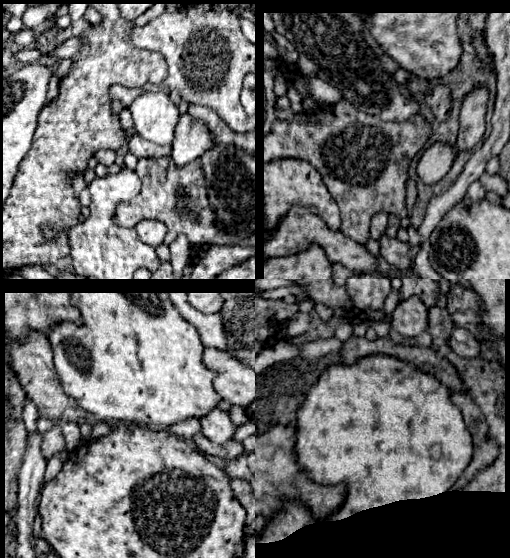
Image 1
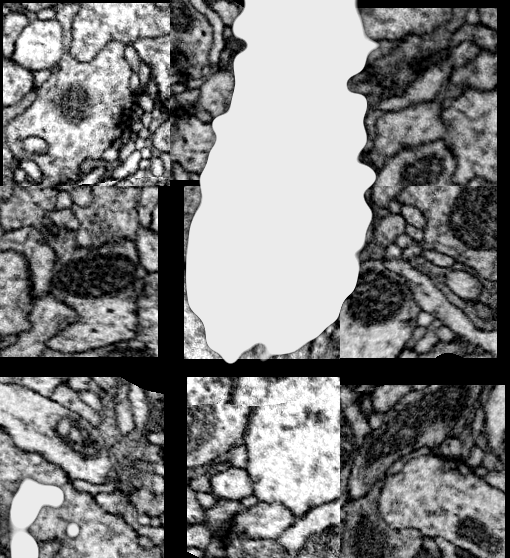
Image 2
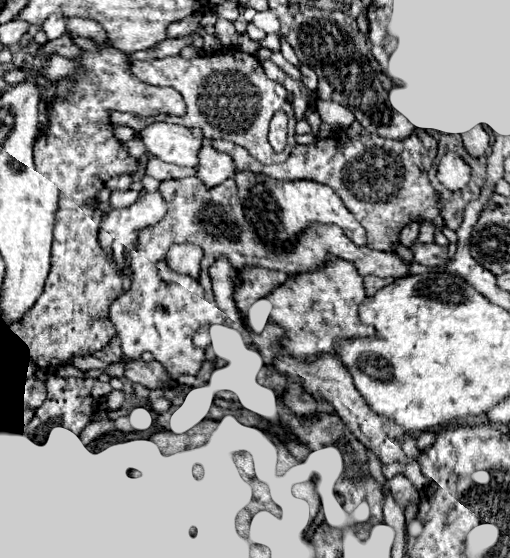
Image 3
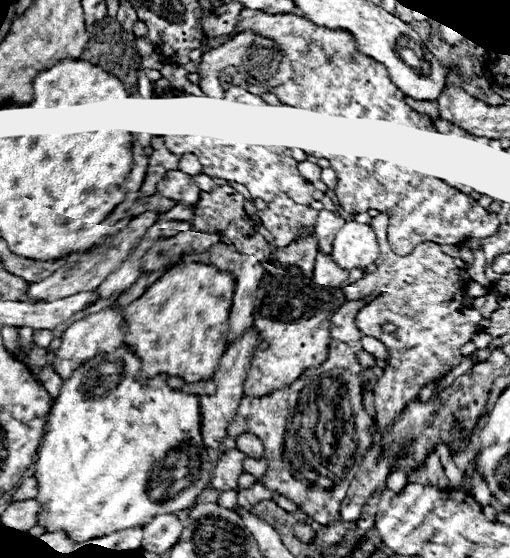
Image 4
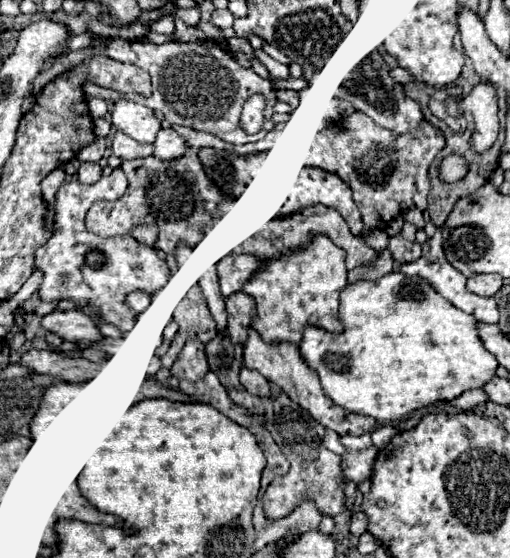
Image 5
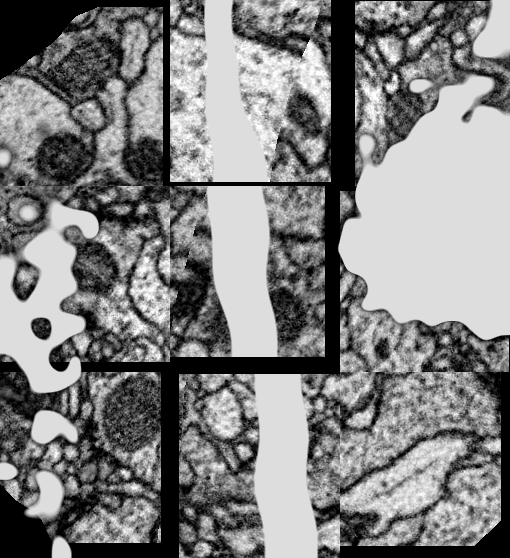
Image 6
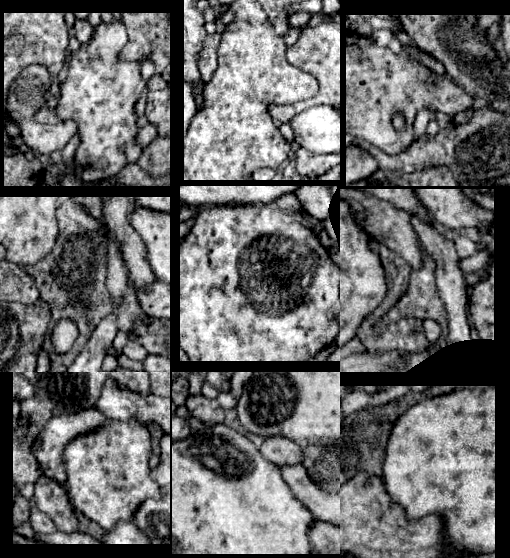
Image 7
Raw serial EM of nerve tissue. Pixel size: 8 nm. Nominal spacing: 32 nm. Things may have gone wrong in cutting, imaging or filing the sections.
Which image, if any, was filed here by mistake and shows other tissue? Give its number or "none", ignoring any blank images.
none

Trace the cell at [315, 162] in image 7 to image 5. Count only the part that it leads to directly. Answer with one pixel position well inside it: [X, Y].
[126, 149]

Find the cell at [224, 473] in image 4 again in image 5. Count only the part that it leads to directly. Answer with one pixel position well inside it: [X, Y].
[402, 252]

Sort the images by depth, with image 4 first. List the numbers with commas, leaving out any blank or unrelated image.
4, 7, 2, 1, 3, 6, 5

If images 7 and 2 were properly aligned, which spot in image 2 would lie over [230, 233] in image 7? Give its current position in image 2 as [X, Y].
[204, 393]

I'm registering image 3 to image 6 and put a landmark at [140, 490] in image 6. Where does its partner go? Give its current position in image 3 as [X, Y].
[158, 50]

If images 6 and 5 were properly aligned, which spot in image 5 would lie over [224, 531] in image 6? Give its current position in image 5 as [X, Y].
[52, 33]

